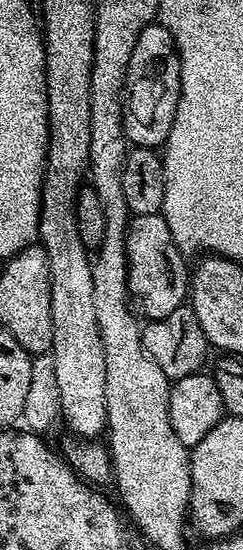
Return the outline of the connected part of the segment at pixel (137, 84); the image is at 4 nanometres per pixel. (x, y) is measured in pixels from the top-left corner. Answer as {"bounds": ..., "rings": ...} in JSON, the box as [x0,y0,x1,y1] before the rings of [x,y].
{"bounds":[123,24,182,147],"rings":[[[161,24],[147,25],[145,31],[141,31],[141,39],[137,39],[137,47],[133,47],[133,59],[129,59],[127,72],[123,122],[132,146],[159,147],[166,142],[173,127],[182,86],[175,36]]]}

